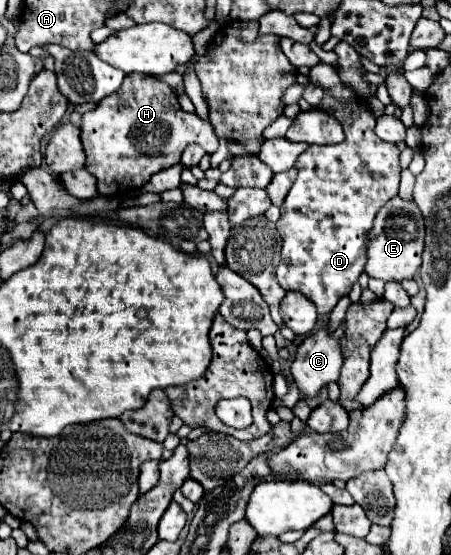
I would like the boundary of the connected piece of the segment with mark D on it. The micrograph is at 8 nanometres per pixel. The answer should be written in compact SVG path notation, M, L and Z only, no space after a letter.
M339 43L335 47L335 53L339 55L339 77L345 85L353 89L357 99L349 103L339 103L325 91L323 105L333 107L329 111L339 119L339 123L345 129L345 141L337 145L310 145L305 153L301 153L295 161L297 179L281 205L281 219L277 221L277 231L283 239L283 251L281 251L281 263L277 265L277 281L285 291L297 291L305 295L319 313L321 323L329 319L331 309L337 305L337 301L353 289L359 275L365 269L365 247L369 241L369 231L373 227L373 219L377 211L397 195L399 189L399 149L393 143L381 141L373 129L375 129L375 115L369 109L369 83L363 79L363 67L359 63L359 53L349 47L347 43Z

